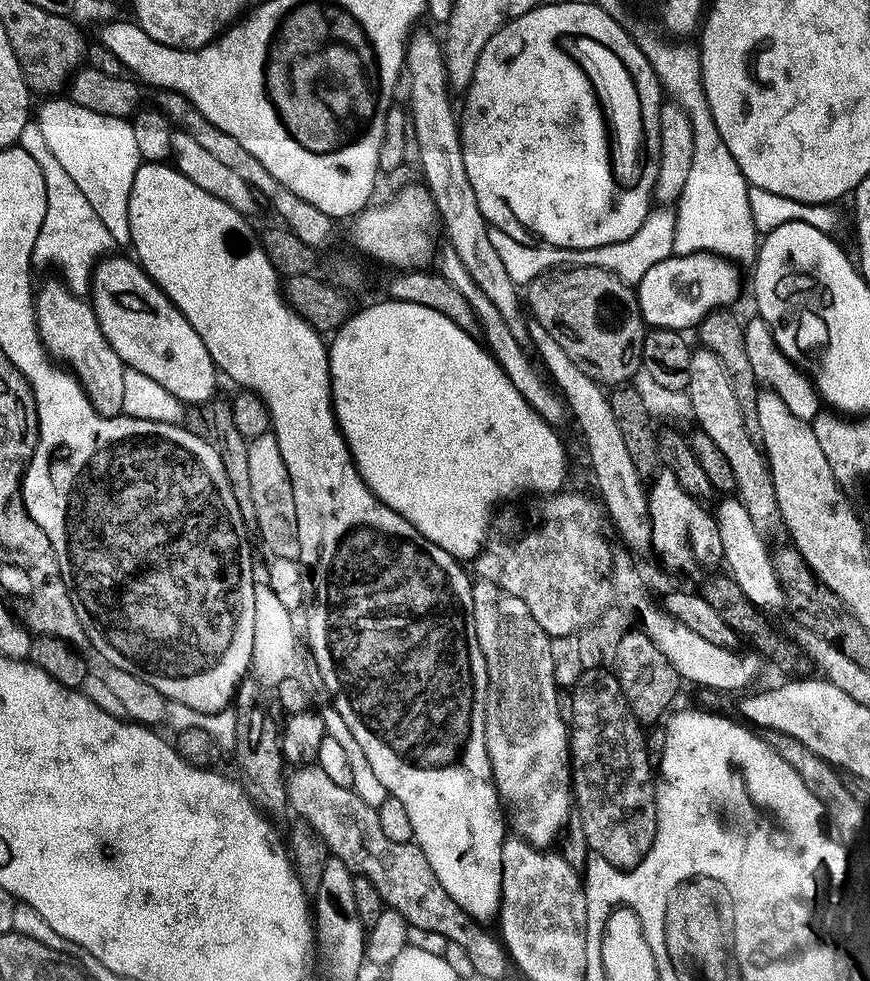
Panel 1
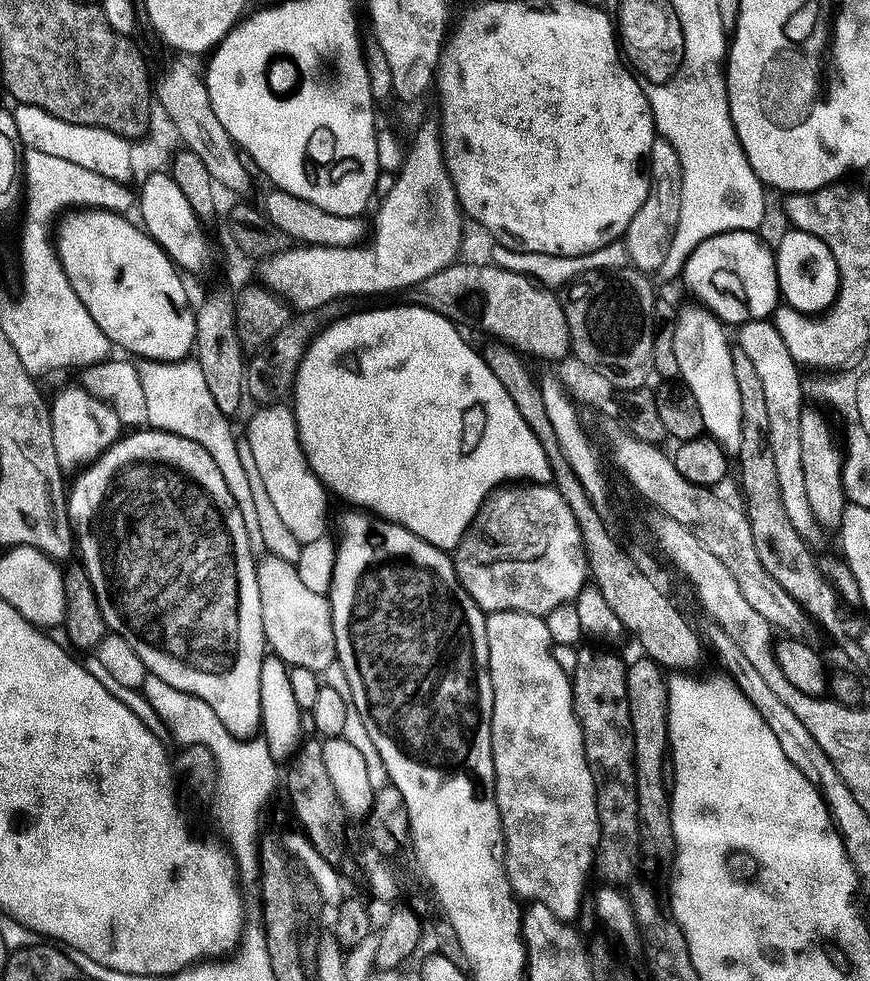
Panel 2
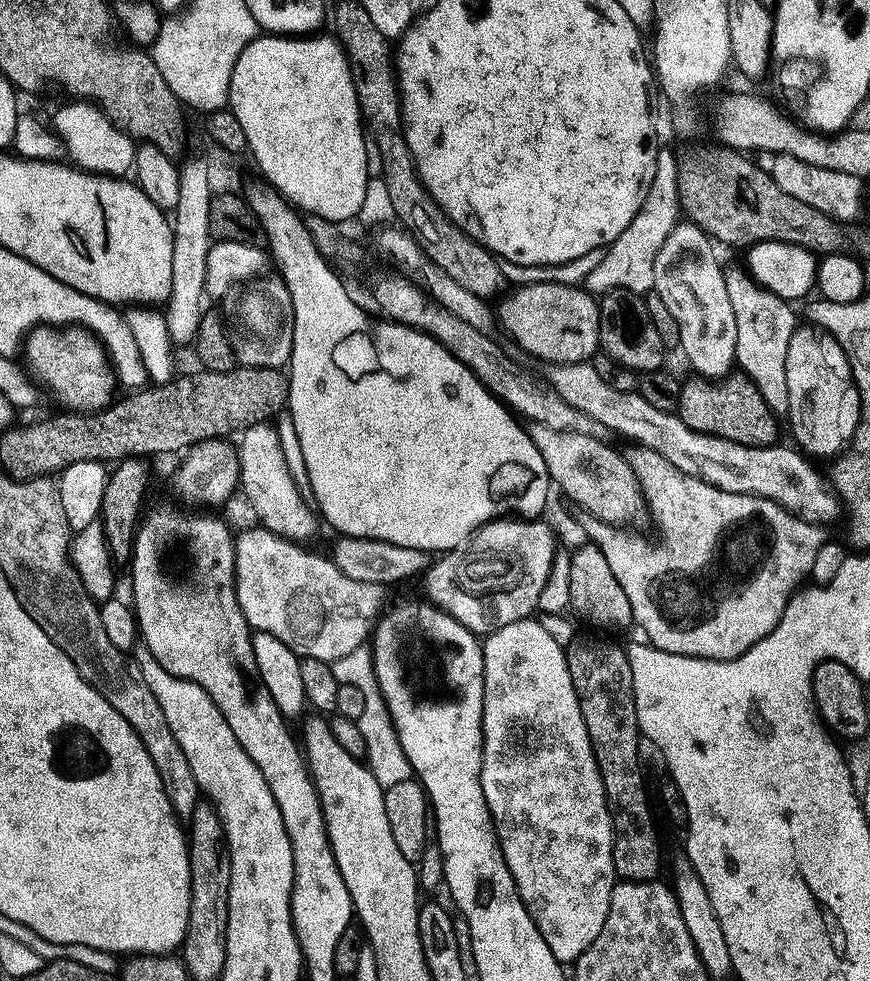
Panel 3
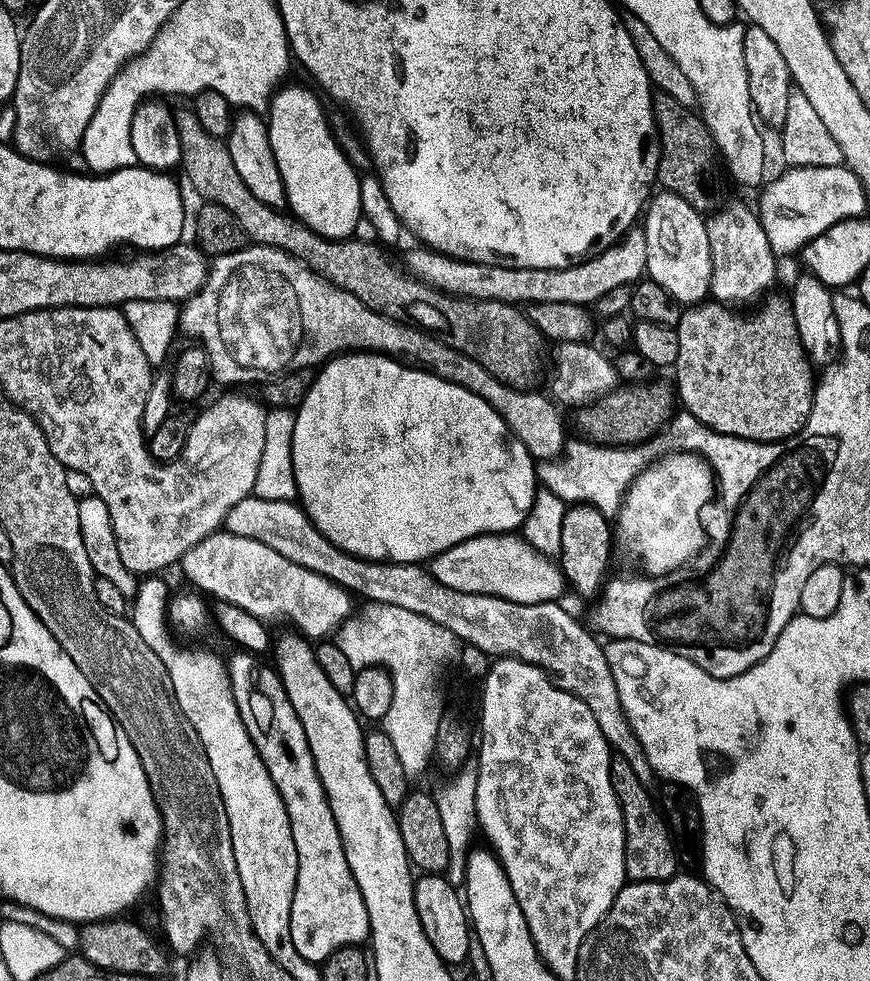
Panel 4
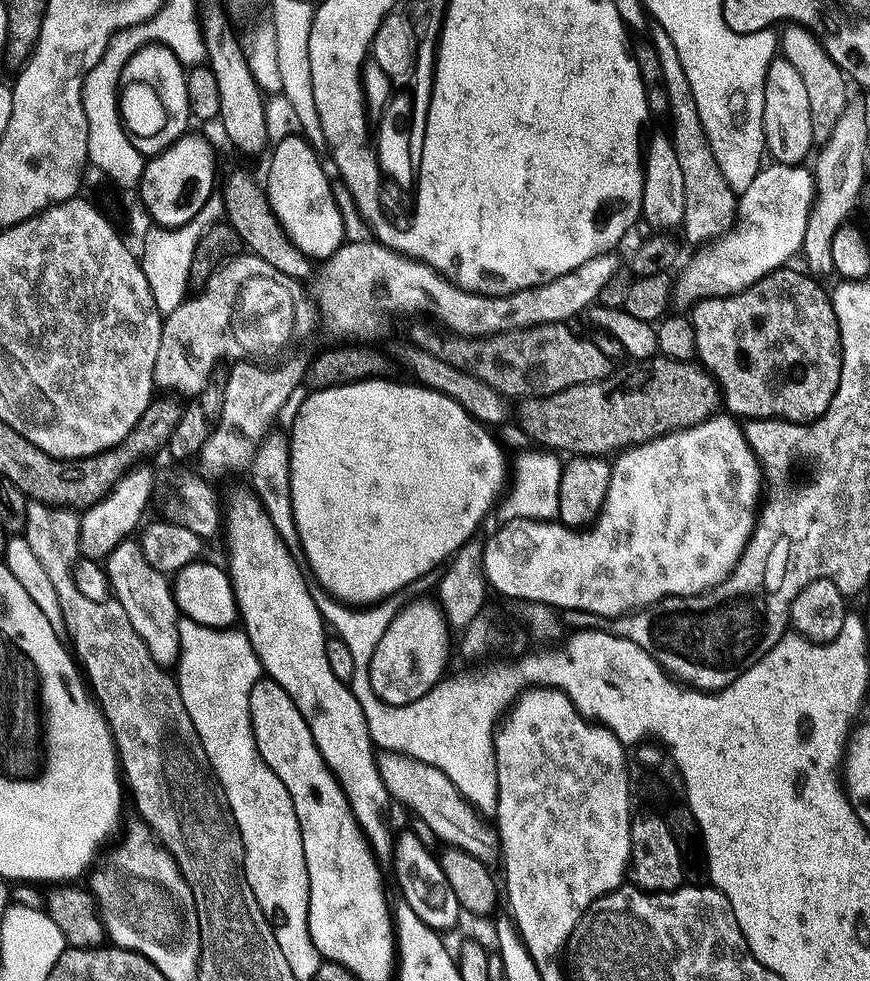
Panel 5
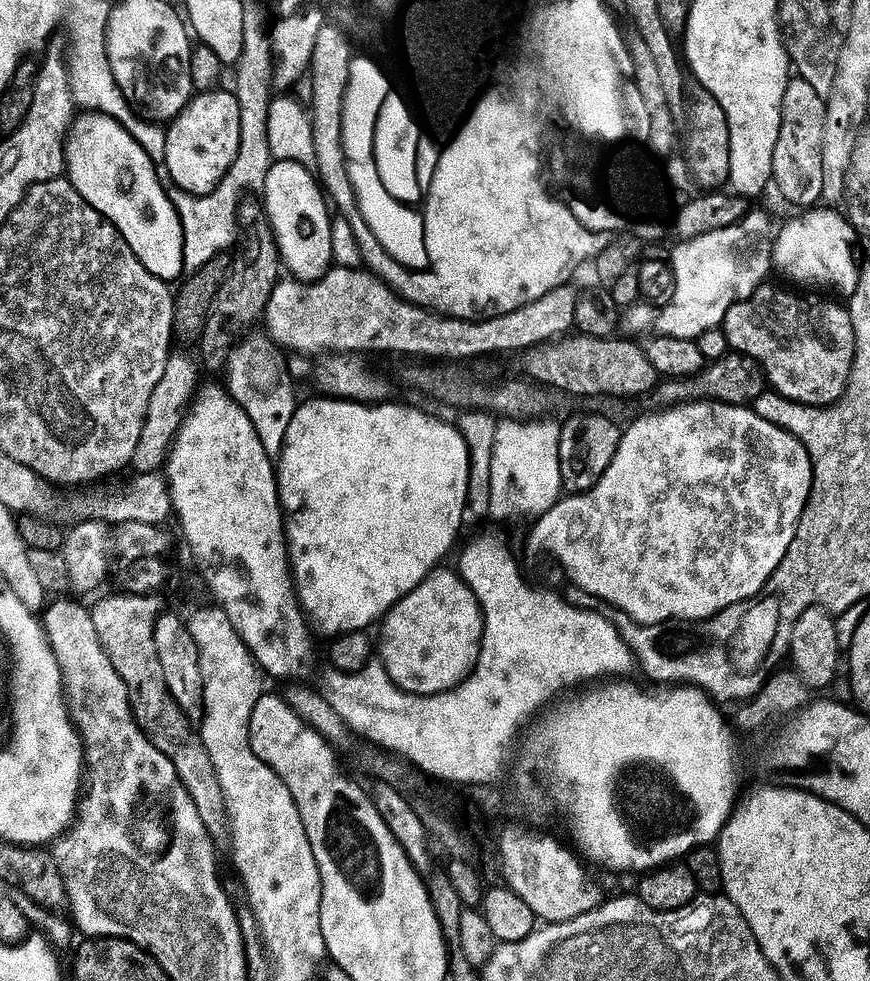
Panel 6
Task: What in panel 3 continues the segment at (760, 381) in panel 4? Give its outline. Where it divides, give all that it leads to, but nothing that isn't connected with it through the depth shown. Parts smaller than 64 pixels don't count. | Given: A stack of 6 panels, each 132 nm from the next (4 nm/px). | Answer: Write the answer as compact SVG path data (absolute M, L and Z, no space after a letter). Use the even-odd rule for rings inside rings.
M734 374L716 383L692 378L681 387L678 415L696 433L722 437L738 445L768 448L779 441L778 426L771 408L765 403L756 384L743 374Z

